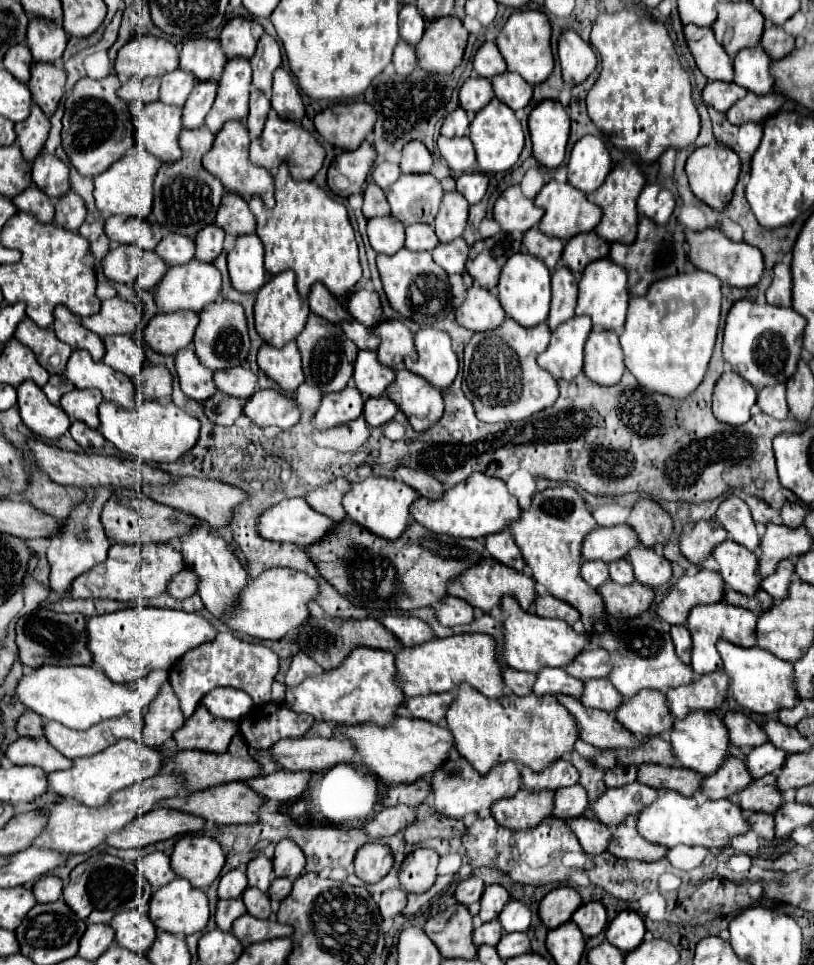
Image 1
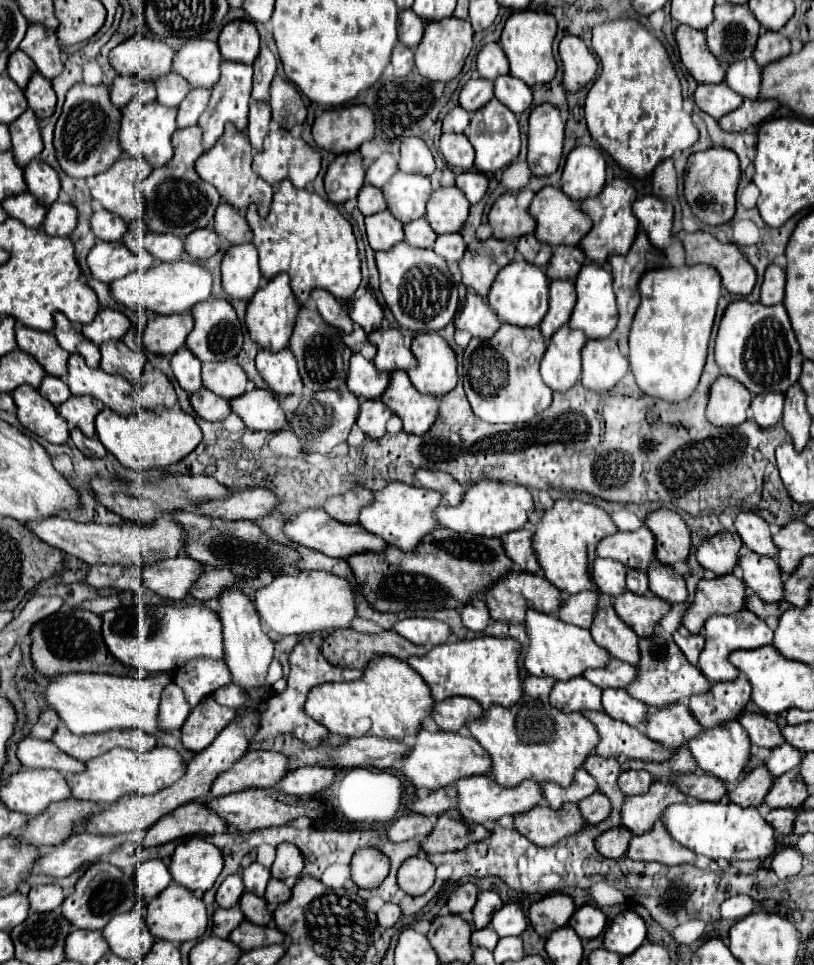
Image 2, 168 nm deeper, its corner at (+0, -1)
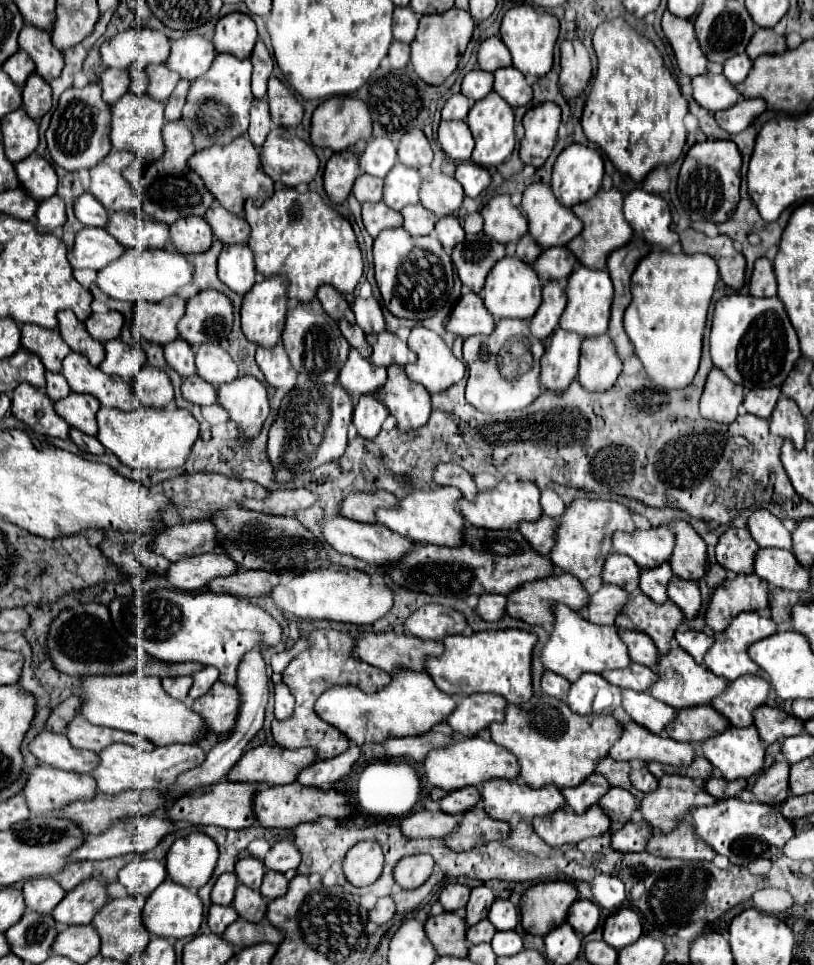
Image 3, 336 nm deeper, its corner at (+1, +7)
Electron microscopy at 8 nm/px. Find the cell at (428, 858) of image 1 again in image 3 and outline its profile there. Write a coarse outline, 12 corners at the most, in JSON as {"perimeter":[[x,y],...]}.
{"perimeter":[[409,855],[395,865],[401,889],[417,889],[433,871],[433,857]]}

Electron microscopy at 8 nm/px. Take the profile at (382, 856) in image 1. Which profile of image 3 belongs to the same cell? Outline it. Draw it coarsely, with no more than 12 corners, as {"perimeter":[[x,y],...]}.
{"perimeter":[[361,841],[343,861],[355,887],[377,881],[383,853],[377,841]]}

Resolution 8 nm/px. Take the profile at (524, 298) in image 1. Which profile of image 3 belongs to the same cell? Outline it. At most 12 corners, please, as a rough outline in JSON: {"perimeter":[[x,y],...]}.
{"perimeter":[[503,257],[481,291],[495,321],[531,319],[541,281],[531,265]]}

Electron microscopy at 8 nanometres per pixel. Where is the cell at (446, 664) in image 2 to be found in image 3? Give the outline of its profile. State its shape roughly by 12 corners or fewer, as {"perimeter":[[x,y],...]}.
{"perimeter":[[535,633],[449,635],[427,673],[449,695],[533,697]]}

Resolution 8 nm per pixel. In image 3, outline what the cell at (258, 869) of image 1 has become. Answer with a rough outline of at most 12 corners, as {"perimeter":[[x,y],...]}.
{"perimeter":[[255,857],[235,863],[237,881],[259,889],[265,865]]}

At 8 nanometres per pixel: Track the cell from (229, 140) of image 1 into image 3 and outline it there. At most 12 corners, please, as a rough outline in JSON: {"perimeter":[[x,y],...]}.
{"perimeter":[[247,135],[195,153],[189,167],[219,205],[243,215],[273,179]]}

